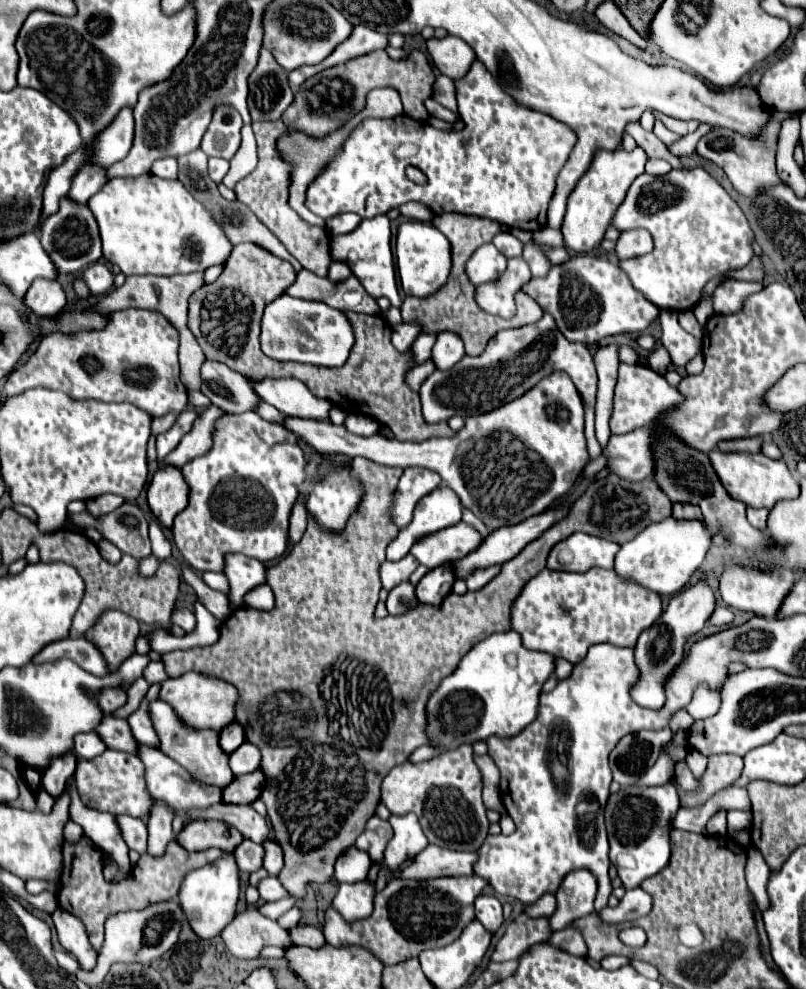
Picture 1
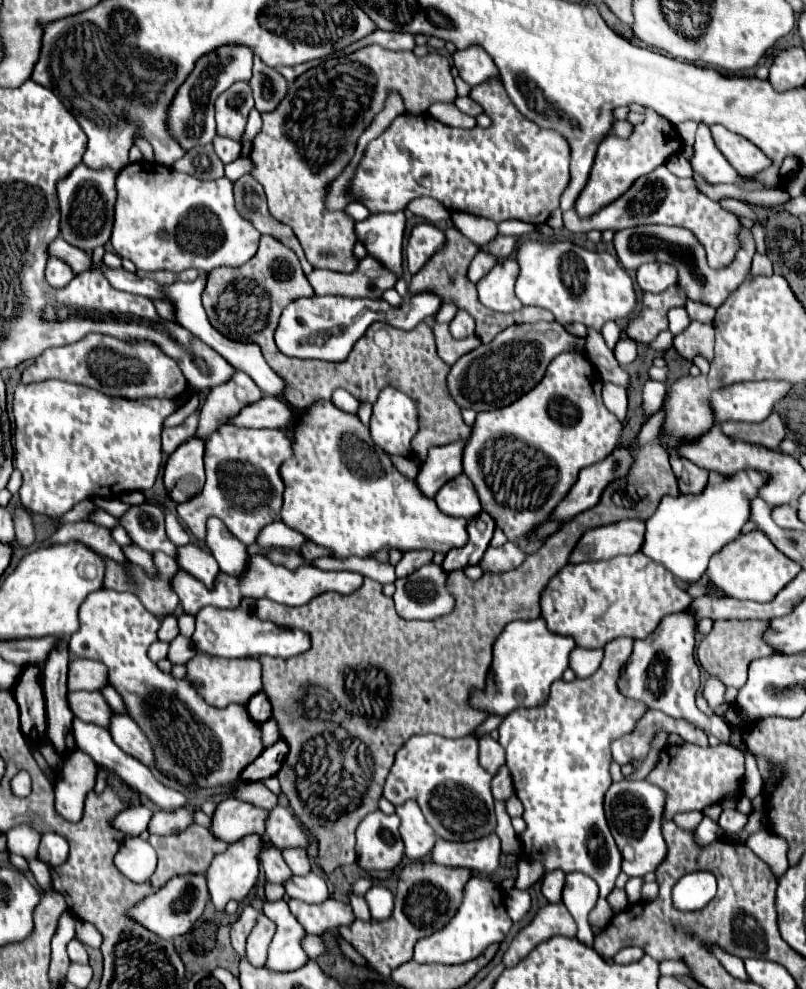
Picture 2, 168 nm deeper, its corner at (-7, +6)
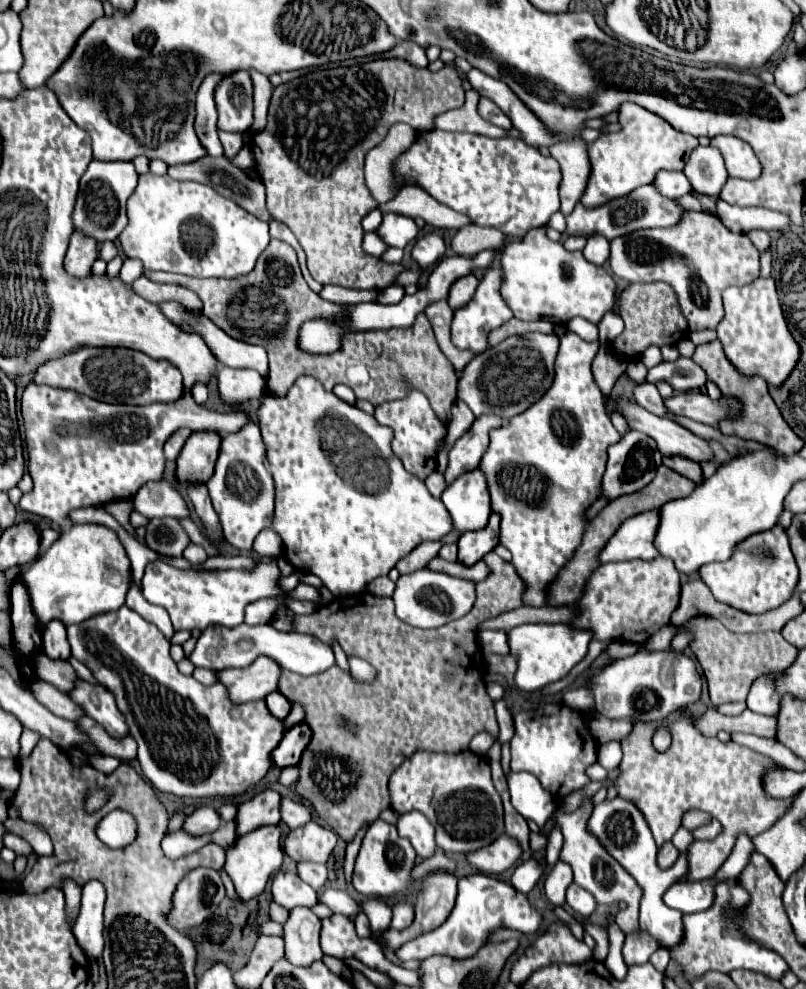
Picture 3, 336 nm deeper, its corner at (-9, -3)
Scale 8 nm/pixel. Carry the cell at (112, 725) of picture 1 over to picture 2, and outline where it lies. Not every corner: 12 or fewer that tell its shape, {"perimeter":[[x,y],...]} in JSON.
{"perimeter":[[68,693],[78,719],[110,729],[114,713],[102,693]]}

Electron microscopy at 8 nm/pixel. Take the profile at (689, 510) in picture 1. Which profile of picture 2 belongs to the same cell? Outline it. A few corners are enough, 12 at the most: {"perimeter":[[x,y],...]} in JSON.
{"perimeter":[[670,457],[680,493],[700,495],[708,473],[686,461]]}

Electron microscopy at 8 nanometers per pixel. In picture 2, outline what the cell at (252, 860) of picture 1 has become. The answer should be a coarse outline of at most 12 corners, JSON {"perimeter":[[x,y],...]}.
{"perimeter":[[262,837],[258,861],[272,883],[292,875],[280,849]]}

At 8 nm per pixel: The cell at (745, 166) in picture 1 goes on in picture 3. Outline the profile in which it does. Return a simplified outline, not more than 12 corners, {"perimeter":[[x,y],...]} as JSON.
{"perimeter":[[716,136],[730,176],[756,180],[762,166],[748,142]]}

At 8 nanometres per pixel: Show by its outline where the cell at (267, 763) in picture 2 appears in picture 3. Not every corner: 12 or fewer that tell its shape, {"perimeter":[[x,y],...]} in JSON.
{"perimeter":[[306,722],[286,730],[272,752],[274,766],[298,764],[312,730]]}

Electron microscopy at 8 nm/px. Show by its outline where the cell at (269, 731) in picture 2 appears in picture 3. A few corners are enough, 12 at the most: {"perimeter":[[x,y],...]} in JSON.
{"perimeter":[[294,704],[284,720],[286,730],[304,720],[304,706]]}

